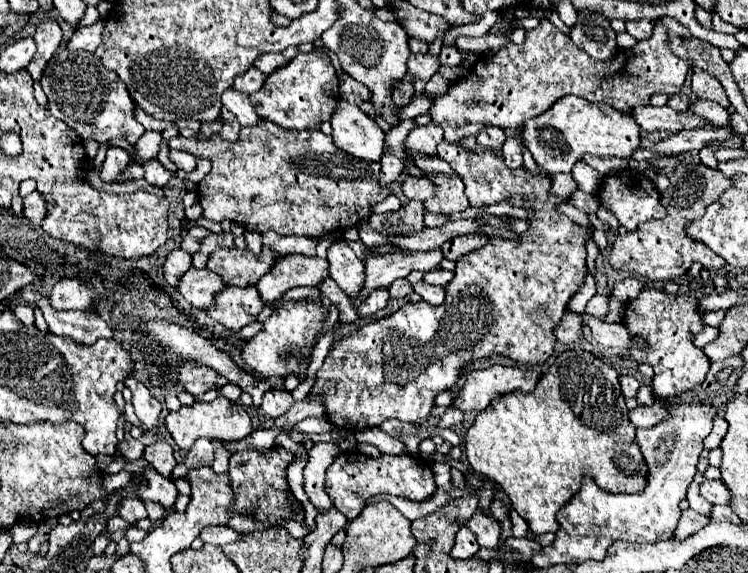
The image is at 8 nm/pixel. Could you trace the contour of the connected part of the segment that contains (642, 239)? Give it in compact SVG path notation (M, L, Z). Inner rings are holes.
M680 162L670 178L670 186L662 194L662 204L666 208L664 220L650 220L638 224L636 232L626 232L616 238L610 264L616 270L626 270L648 280L674 280L682 276L694 262L700 262L708 270L720 270L726 262L716 256L706 244L700 244L686 234L686 226L704 214L704 208L720 198L724 190L732 186L732 178L724 176L718 168L706 168L702 162Z

